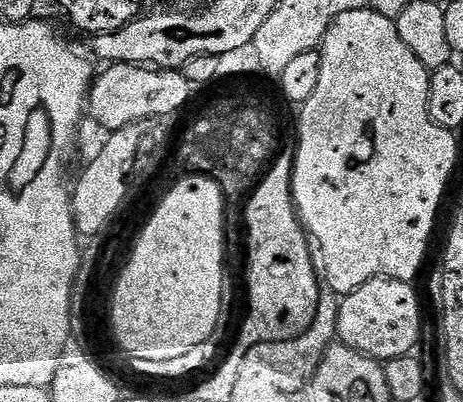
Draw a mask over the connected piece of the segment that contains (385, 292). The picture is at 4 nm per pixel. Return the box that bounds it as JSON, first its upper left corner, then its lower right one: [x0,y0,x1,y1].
[337,277,422,363]

